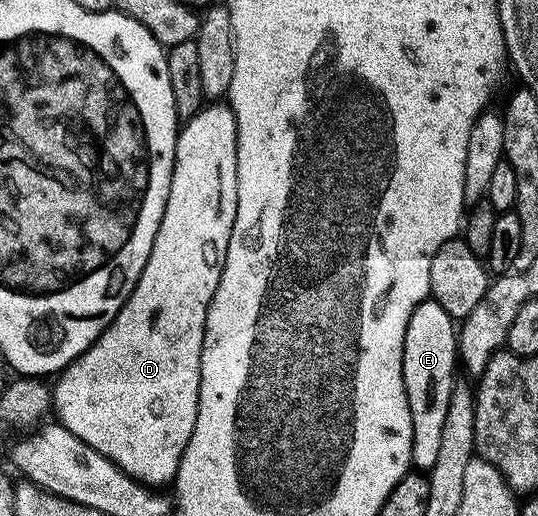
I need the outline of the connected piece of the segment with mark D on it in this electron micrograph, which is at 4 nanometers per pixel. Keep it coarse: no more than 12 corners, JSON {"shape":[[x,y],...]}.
{"shape":[[238,125],[181,127],[124,308],[57,379],[68,432],[145,487],[196,432],[238,215]]}

